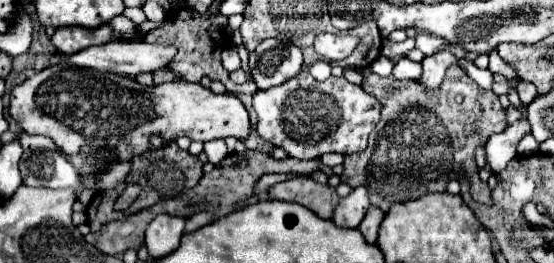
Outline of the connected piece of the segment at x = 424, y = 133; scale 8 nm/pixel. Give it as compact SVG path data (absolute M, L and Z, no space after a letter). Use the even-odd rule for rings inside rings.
M452 65L446 71L446 77L440 85L440 89L436 91L428 91L424 89L418 81L398 81L396 77L380 77L376 73L370 73L368 77L364 77L362 81L362 89L368 94L378 97L384 105L382 109L382 119L380 123L374 127L374 131L370 133L368 139L368 147L362 153L352 153L346 155L344 159L344 173L340 175L342 183L350 185L350 187L358 187L358 185L366 185L368 193L370 193L370 203L380 207L382 211L388 211L392 203L400 203L400 201L408 201L408 199L418 199L422 197L422 193L436 193L436 191L446 191L446 185L450 179L456 179L460 167L466 167L466 171L470 173L470 193L476 201L490 205L492 203L492 195L490 195L490 187L484 185L478 177L478 167L474 161L474 149L482 143L486 143L486 139L492 133L500 133L506 129L506 111L502 109L498 95L494 95L492 91L486 91L482 87L478 87L474 81L464 81L464 77L468 77L458 65ZM388 87L394 87L394 95L388 93ZM456 97L462 97L462 103L456 101Z

